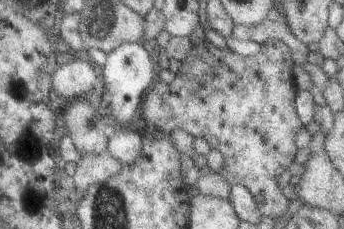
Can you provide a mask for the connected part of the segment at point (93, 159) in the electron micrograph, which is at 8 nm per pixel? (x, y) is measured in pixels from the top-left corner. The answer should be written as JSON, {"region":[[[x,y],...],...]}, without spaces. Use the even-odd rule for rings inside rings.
{"region":[[[107,153],[81,156],[71,179],[75,187],[84,192],[91,184],[105,181],[115,175],[121,166]]]}

